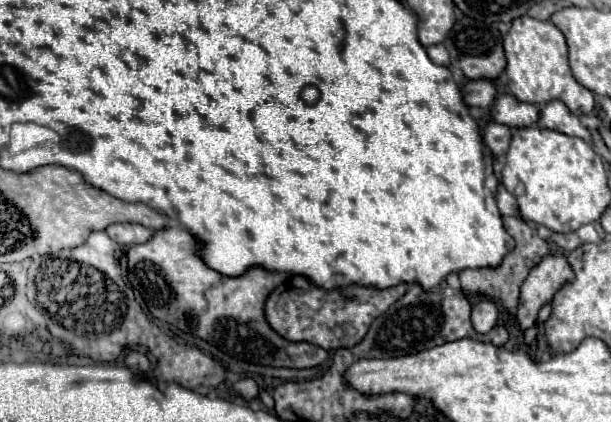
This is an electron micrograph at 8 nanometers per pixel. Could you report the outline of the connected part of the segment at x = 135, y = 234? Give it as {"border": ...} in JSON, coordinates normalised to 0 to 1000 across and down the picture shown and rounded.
{"border":[[[185,528],[175,543],[175,557],[191,571],[198,585],[211,585],[211,581],[224,581],[224,576],[237,576],[244,571],[244,562],[250,557],[250,543],[234,538],[227,528]]]}

